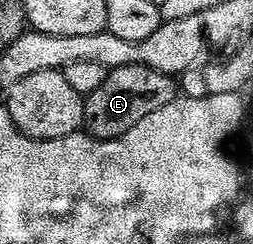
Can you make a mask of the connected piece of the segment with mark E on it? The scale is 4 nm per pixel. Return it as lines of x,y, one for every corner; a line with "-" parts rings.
128,64
106,71
105,81
94,92
85,97
84,127
88,135
97,140
110,140
122,136
139,118
151,114
151,110
159,110
159,106
167,106
167,102
176,100
179,95
179,84
166,72
151,70
142,64

